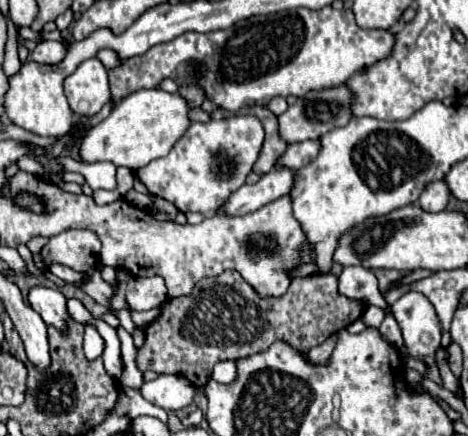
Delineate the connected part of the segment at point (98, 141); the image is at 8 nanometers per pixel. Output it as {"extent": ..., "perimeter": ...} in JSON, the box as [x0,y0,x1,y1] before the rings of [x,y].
{"extent":[79,88,191,170],"perimeter":[[[161,88],[133,92],[123,98],[121,104],[117,102],[113,112],[103,122],[99,122],[87,132],[79,146],[81,158],[83,162],[109,160],[115,166],[127,166],[129,170],[143,168],[151,160],[169,154],[175,142],[185,134],[191,124],[189,110],[191,106],[179,92],[171,94]]]}

